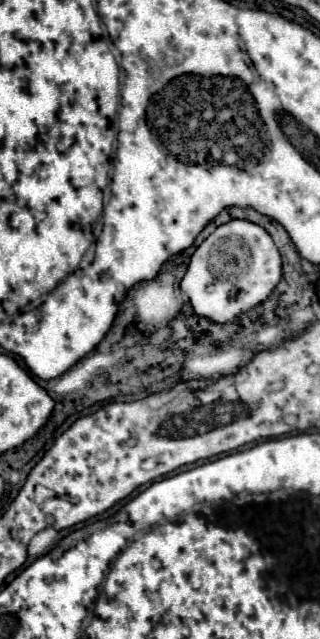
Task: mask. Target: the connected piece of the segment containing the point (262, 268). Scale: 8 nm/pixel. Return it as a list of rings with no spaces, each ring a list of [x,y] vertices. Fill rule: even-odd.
[[[232,219],[220,225],[192,255],[180,283],[194,311],[216,323],[234,321],[242,311],[264,301],[282,277],[282,259],[272,237],[256,223]]]

